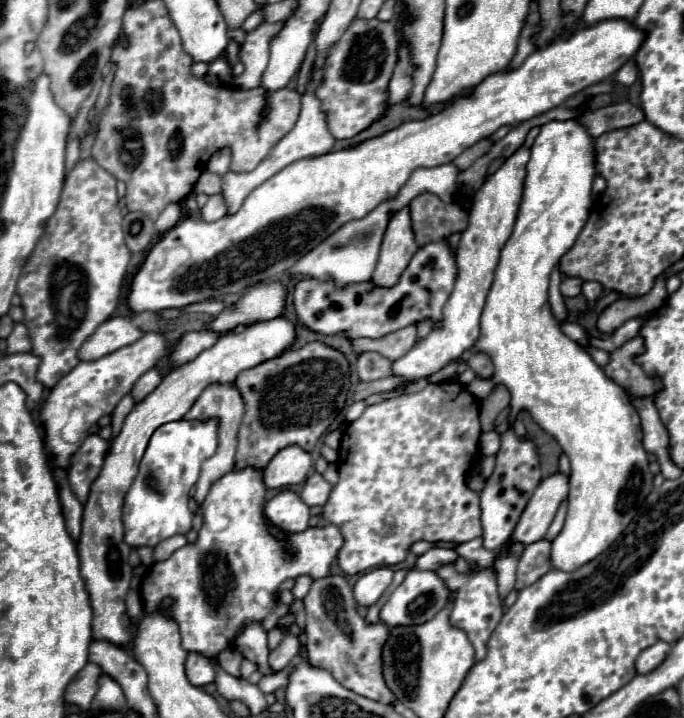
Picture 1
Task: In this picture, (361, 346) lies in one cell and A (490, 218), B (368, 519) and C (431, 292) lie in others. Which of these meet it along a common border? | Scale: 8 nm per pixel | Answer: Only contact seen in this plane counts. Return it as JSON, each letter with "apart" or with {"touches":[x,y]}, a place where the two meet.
{"A":{"touches":[406,353]},"B":"apart","C":{"touches":[384,335]}}

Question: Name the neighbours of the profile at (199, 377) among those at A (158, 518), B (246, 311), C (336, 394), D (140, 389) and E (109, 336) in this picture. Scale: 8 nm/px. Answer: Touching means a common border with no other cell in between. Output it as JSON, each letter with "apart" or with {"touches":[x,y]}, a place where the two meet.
{"A":{"touches":[135,476]},"B":{"touches":[265,320]},"C":{"touches":[260,363]},"D":{"touches":[151,390]},"E":"apart"}

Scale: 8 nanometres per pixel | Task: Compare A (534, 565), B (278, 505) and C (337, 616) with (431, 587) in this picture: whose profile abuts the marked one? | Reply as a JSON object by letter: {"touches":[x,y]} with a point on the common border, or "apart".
{"A":"apart","B":"apart","C":{"touches":[385,624]}}

